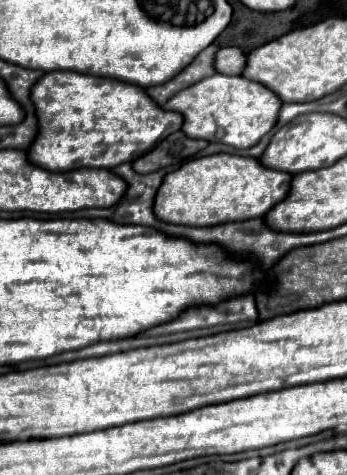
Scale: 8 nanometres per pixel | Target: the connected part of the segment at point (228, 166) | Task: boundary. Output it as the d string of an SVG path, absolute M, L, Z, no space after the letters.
M213 154L185 162L181 168L169 172L163 178L163 184L157 190L153 212L157 220L169 224L185 224L185 226L217 226L225 222L241 222L251 218L265 216L277 202L281 202L289 192L291 176L287 172L269 170L259 164L255 158L235 156L235 154Z

